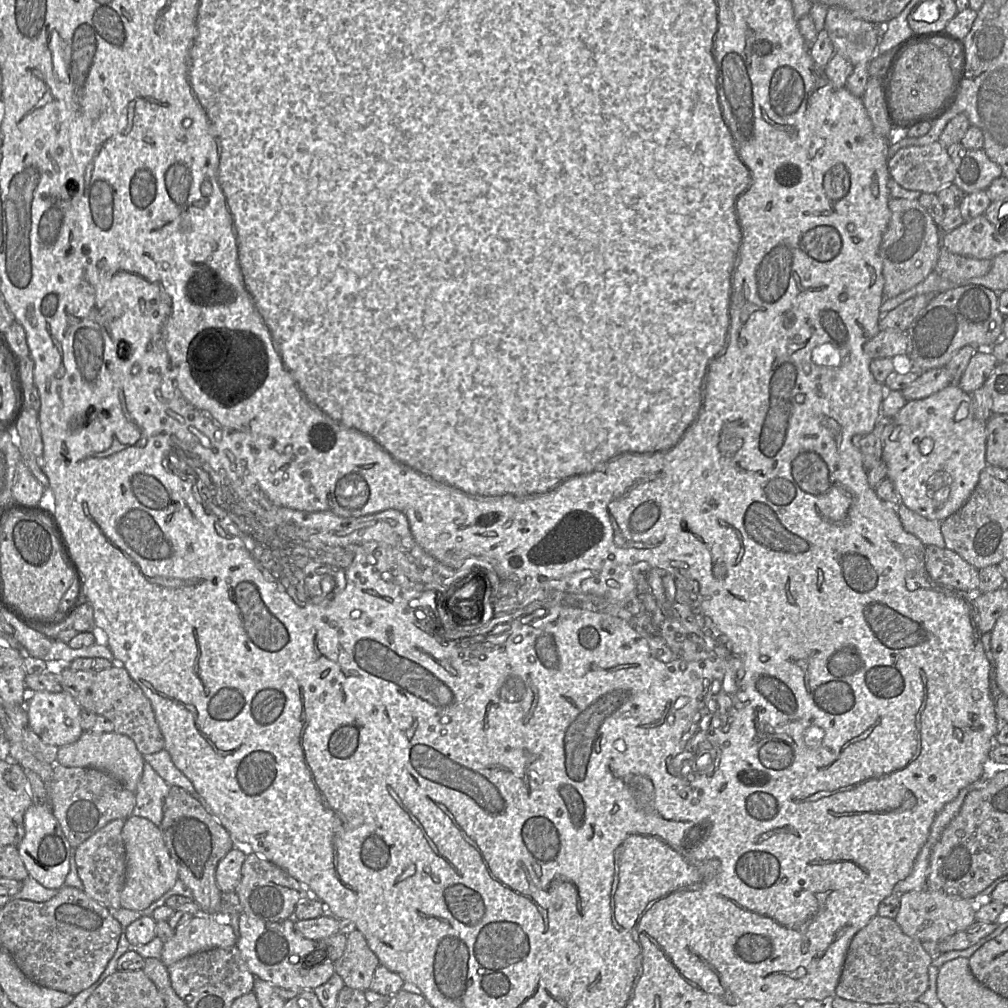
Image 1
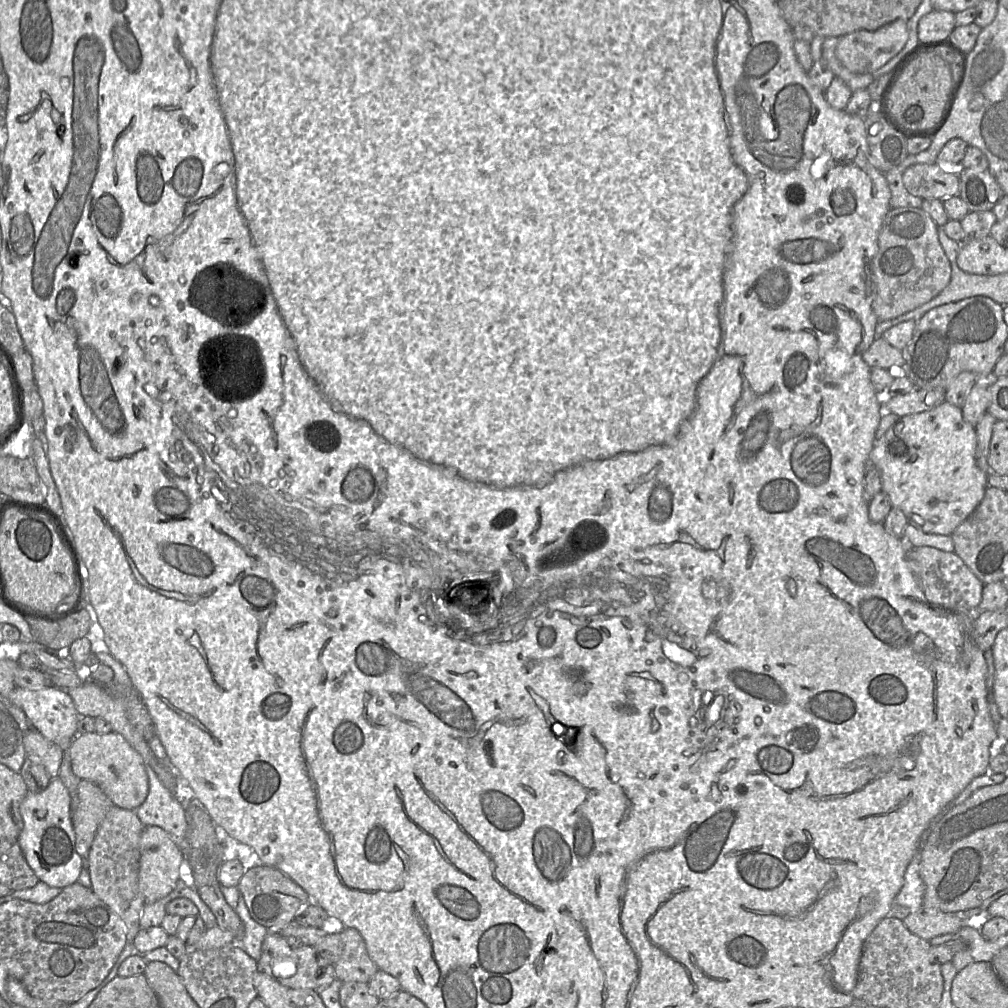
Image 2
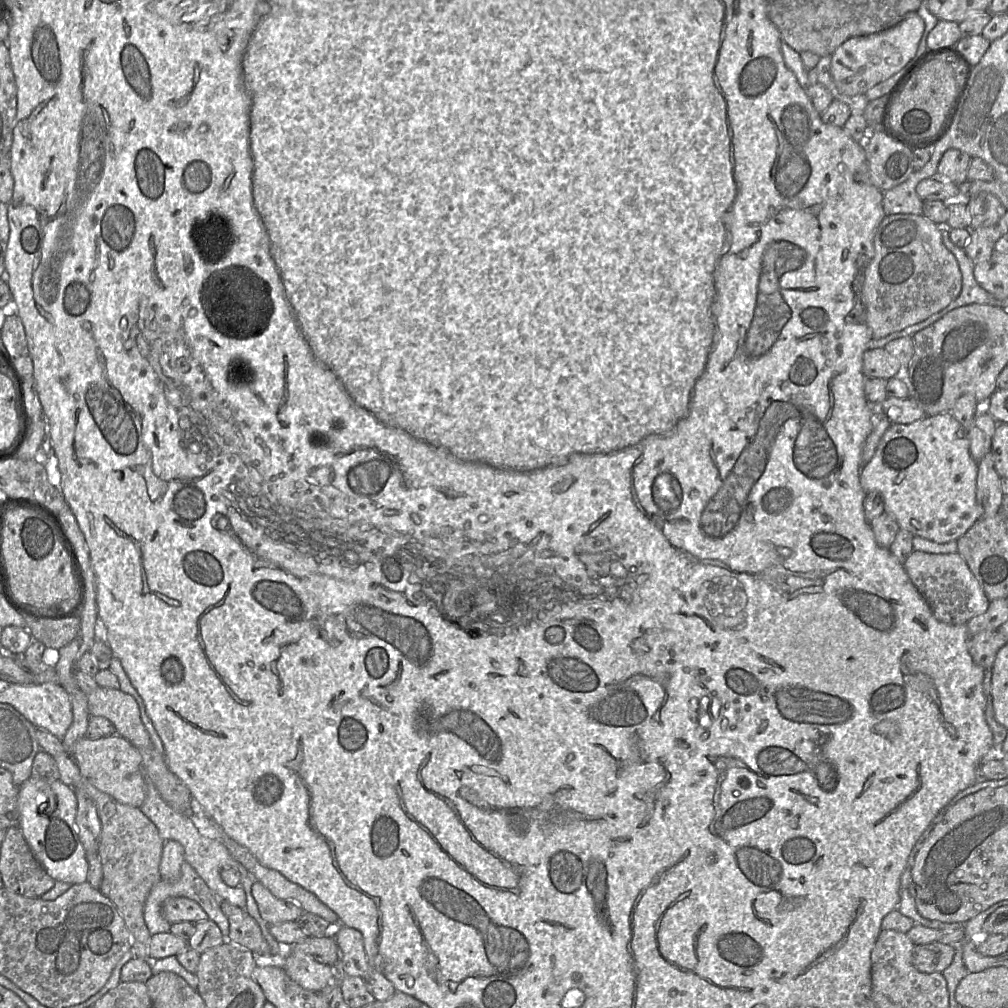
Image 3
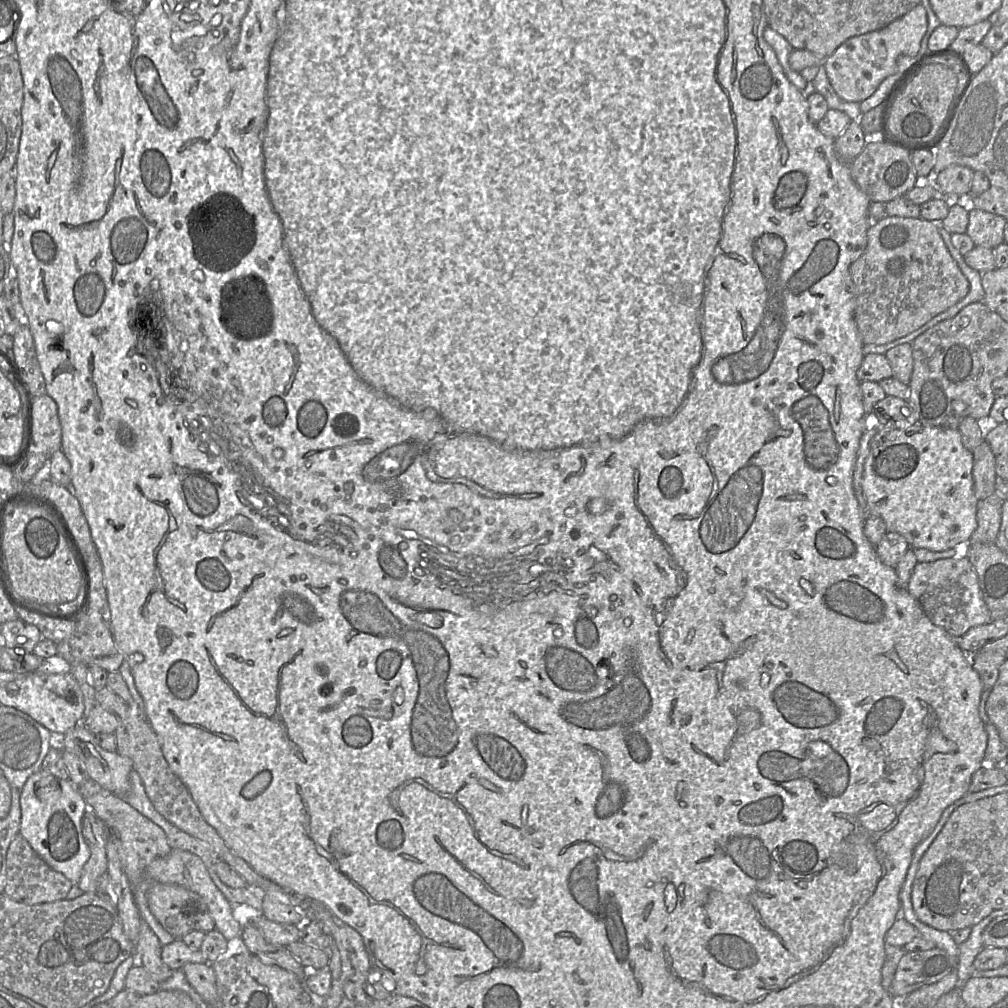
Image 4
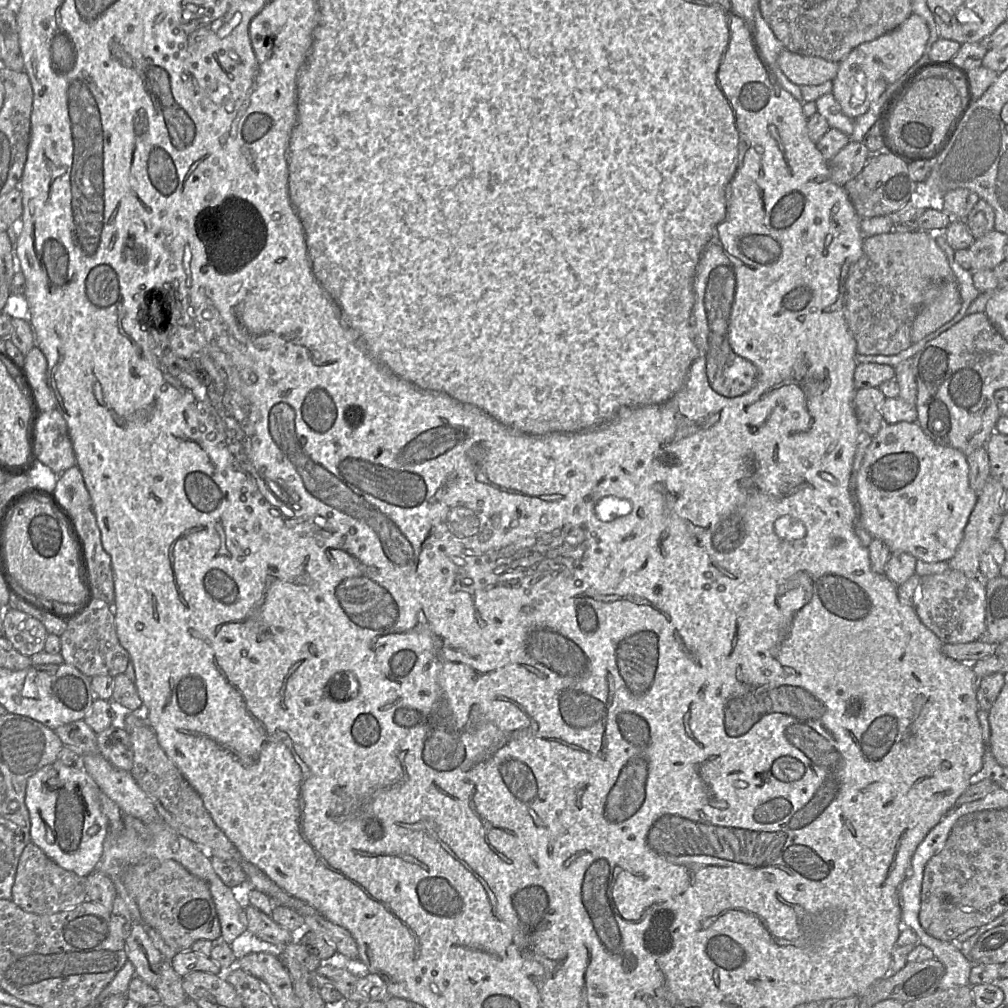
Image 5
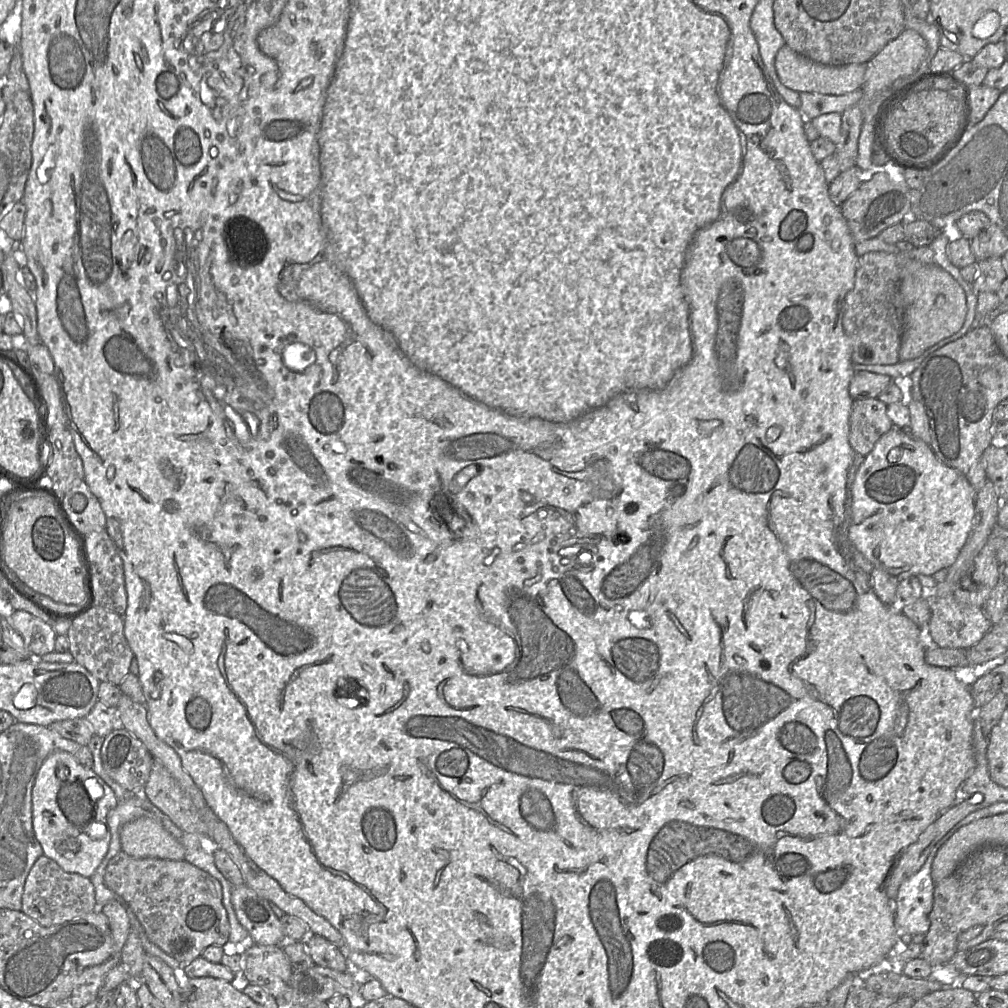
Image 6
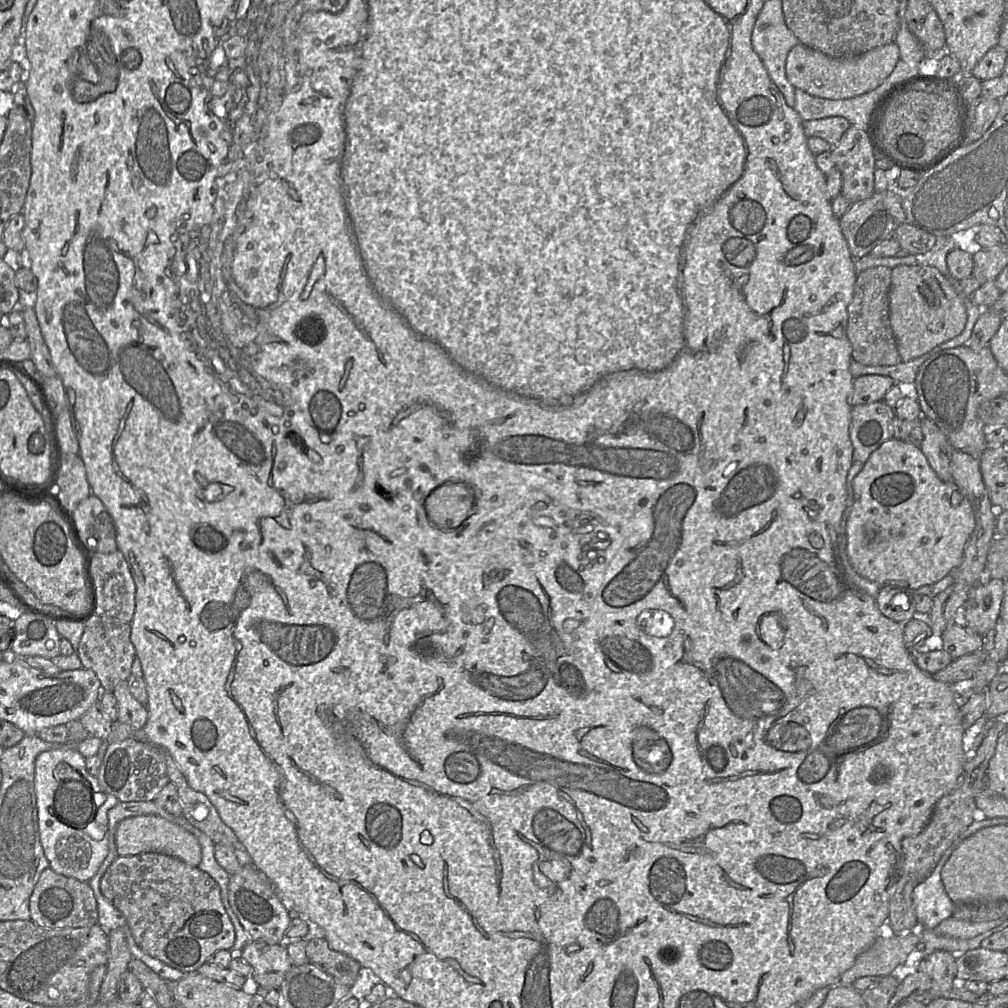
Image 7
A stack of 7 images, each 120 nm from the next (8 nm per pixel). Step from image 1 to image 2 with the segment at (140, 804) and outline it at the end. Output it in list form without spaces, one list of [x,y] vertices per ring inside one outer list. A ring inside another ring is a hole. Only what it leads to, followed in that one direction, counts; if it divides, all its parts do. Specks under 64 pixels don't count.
[[[145,765],[149,791],[145,801],[135,810],[144,826],[159,826],[183,852],[185,860],[185,841],[188,829],[185,809],[179,798],[167,789],[154,770]]]

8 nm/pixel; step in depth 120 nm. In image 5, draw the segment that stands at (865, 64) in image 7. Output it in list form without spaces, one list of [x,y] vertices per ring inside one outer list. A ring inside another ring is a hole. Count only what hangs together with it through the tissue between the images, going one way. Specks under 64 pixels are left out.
[[[786,49],[780,52],[777,64],[783,74],[798,86],[832,82],[839,68],[839,63],[793,53]]]

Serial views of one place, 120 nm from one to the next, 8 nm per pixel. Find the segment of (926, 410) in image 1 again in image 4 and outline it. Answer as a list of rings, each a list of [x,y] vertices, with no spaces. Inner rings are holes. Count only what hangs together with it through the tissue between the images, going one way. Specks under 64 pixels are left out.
[[[897,421],[877,426],[864,463],[862,492],[867,514],[882,518],[887,531],[902,535],[911,549],[944,551],[962,548],[964,551],[977,528],[978,500],[974,494],[973,456],[963,445],[958,430]]]

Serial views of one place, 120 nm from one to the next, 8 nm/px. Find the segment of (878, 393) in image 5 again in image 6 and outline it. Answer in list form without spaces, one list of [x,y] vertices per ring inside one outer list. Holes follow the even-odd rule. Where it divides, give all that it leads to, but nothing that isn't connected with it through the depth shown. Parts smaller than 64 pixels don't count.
[[[879,399],[853,400],[849,416],[849,443],[855,453],[866,456],[876,441],[892,427],[887,405]]]

